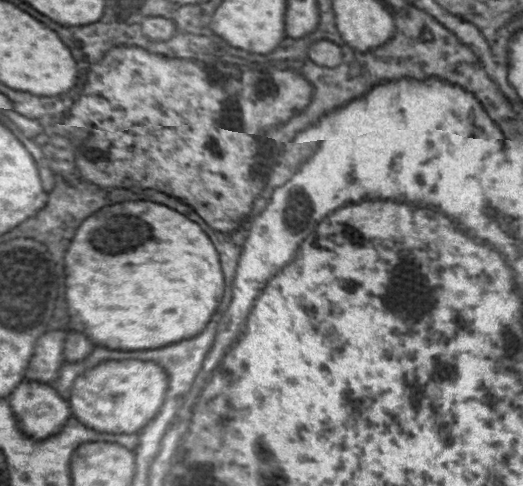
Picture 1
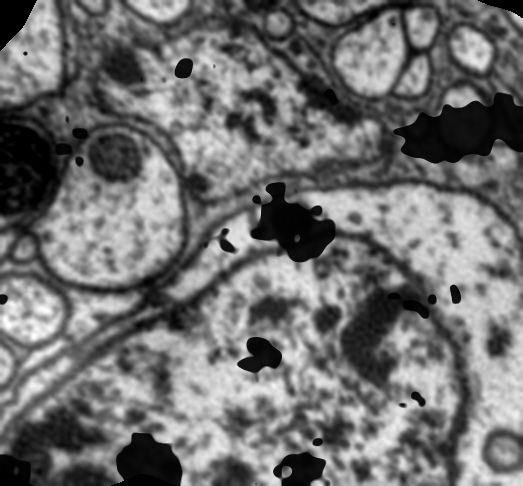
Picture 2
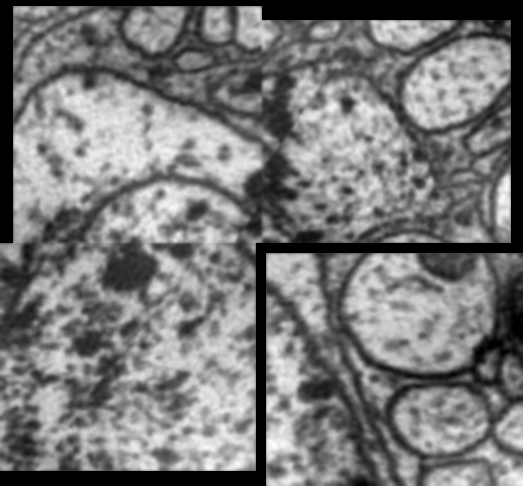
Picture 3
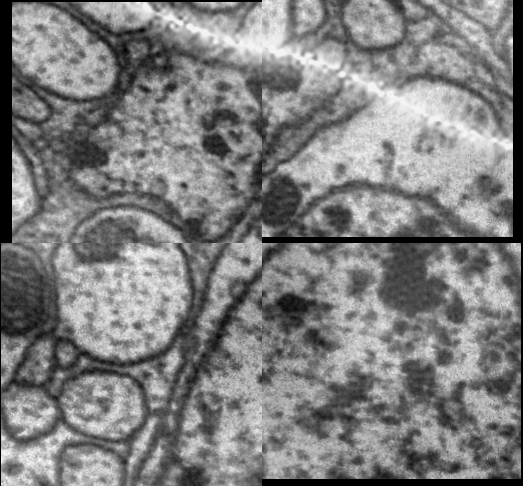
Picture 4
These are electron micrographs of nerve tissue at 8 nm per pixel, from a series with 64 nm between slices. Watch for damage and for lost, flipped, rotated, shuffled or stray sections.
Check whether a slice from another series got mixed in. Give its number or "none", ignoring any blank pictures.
none

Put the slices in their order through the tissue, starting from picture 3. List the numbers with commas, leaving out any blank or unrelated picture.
3, 1, 4, 2

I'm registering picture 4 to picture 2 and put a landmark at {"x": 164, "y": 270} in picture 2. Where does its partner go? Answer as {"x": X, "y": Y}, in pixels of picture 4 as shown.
{"x": 184, "y": 322}

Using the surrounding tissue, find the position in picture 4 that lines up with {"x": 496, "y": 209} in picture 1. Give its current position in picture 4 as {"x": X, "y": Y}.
{"x": 488, "y": 198}

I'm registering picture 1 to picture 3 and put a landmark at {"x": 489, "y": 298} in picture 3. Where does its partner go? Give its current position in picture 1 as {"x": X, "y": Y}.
{"x": 74, "y": 271}

